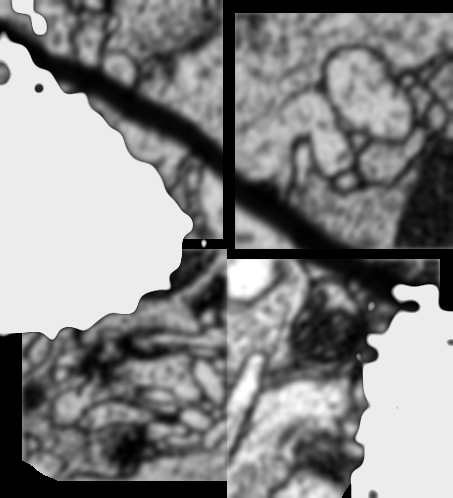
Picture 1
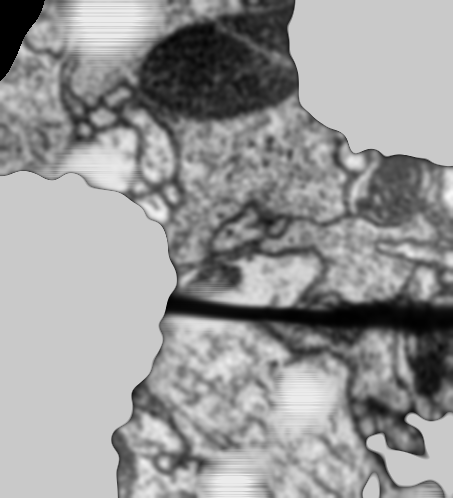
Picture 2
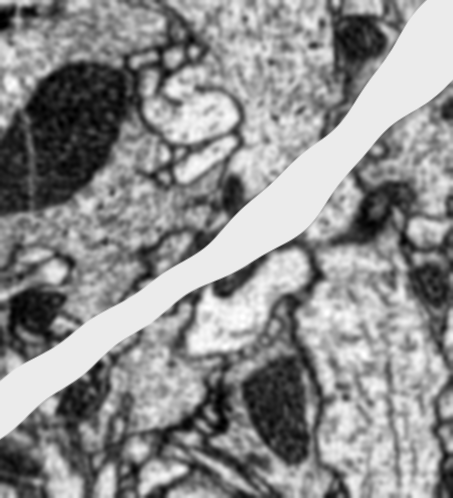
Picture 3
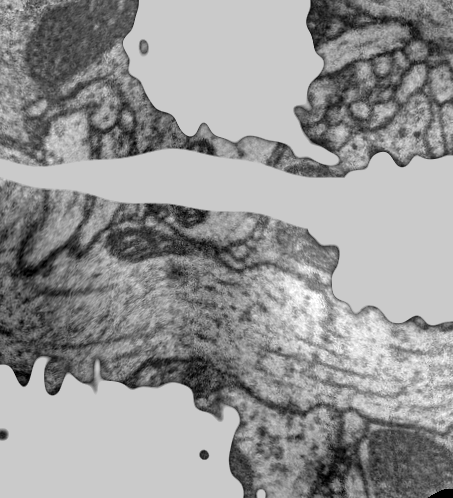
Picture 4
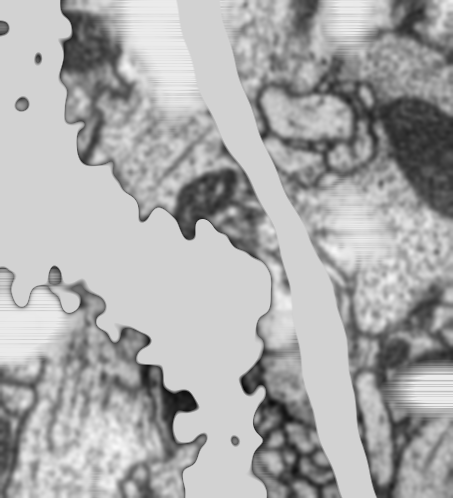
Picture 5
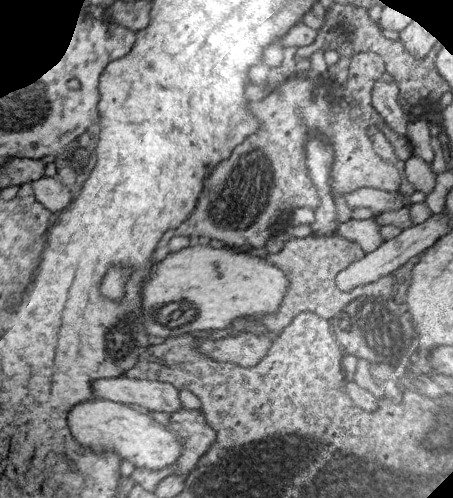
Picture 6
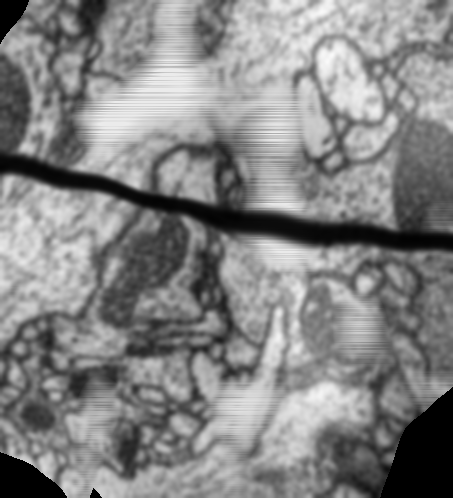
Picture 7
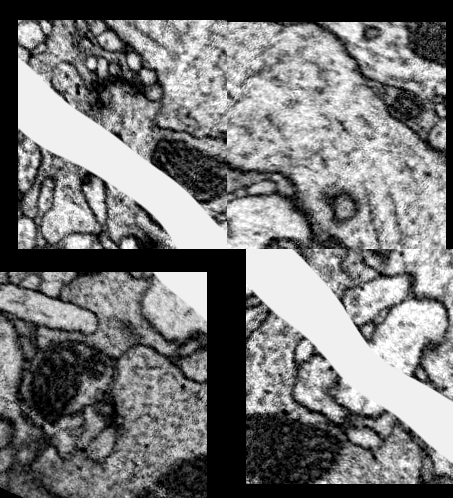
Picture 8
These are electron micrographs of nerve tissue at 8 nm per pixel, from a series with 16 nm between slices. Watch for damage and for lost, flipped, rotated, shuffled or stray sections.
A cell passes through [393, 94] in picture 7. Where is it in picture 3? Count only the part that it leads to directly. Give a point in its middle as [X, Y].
[175, 56]

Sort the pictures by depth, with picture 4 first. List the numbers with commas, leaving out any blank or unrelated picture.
4, 5, 8, 6, 1, 7, 2, 3

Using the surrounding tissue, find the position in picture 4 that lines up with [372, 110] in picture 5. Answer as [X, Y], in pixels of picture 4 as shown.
[49, 100]

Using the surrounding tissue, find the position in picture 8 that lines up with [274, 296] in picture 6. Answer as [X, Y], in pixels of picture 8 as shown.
[162, 321]

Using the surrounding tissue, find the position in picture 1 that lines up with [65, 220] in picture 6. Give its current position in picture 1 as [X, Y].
[148, 82]

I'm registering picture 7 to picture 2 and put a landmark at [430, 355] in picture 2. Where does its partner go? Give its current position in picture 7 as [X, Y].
[93, 390]

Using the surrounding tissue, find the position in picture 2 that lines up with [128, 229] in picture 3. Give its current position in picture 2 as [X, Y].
[234, 183]

